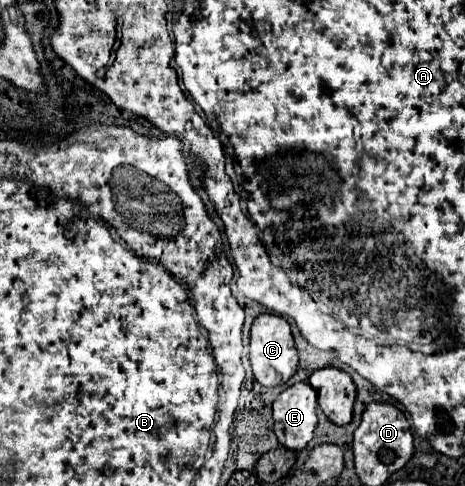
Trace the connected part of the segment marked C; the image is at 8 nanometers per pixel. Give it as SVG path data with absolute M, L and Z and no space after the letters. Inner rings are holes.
M258 315L252 323L250 333L250 365L254 371L254 377L264 387L276 387L280 383L286 383L298 367L298 351L294 347L294 337L290 333L290 325L286 319L278 315Z

